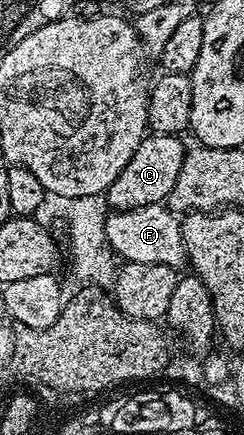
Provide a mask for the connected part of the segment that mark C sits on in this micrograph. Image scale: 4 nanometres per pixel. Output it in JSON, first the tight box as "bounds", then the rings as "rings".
{"bounds":[106,134,186,211],"rings":[[[145,134],[144,140],[138,145],[138,149],[130,161],[126,161],[126,167],[108,187],[106,200],[112,211],[129,211],[155,203],[163,204],[168,195],[174,189],[174,181],[178,179],[178,169],[182,167],[186,144],[183,138],[175,135]]]}

